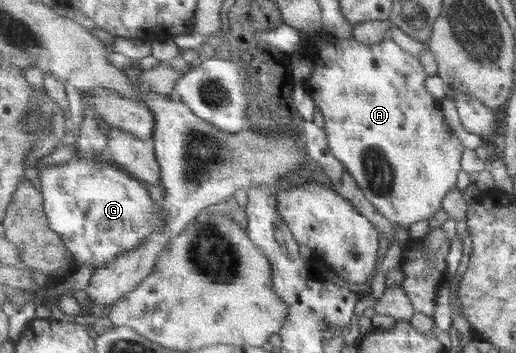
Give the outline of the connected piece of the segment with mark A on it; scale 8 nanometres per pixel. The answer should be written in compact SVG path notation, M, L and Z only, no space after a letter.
M331 35L327 36L324 42L321 42L321 40L313 36L308 43L310 44L310 51L307 55L309 55L310 60L316 66L314 74L309 78L308 87L313 93L315 103L319 107L320 121L327 130L331 149L335 156L354 175L363 194L380 209L384 216L406 228L410 228L414 222L420 222L420 220L428 220L430 222L431 218L434 218L434 215L443 207L444 199L448 196L448 193L458 184L458 176L462 172L462 156L464 156L466 147L459 136L454 134L451 124L448 123L442 101L434 98L434 94L426 88L426 80L428 80L429 75L424 69L424 64L422 64L420 57L413 56L406 50L403 50L392 38L388 38L378 44L369 45L365 42L354 40L354 37L348 40Z

